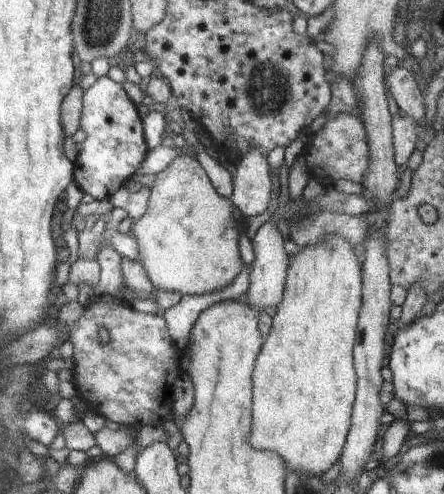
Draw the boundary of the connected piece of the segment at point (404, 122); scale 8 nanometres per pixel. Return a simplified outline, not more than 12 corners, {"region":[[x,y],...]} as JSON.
{"region":[[408,115],[394,116],[395,163],[407,167],[421,135]]}

